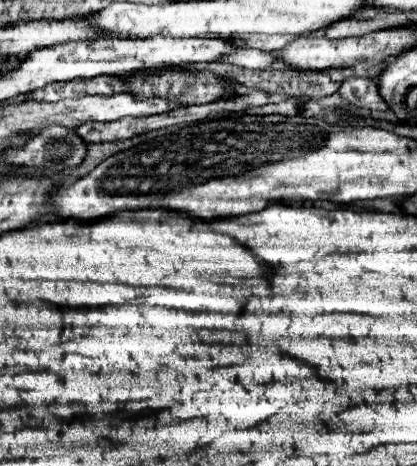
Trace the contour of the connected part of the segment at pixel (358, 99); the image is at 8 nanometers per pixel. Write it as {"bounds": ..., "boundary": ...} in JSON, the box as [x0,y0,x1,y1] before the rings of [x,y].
{"bounds":[339,77,387,111],"boundary":[[[351,77],[347,81],[341,83],[339,87],[339,95],[355,105],[355,107],[361,107],[361,109],[379,109],[379,111],[385,111],[387,105],[385,101],[379,97],[379,91],[377,91],[377,85],[375,81],[371,79],[363,79],[363,77]]]}

